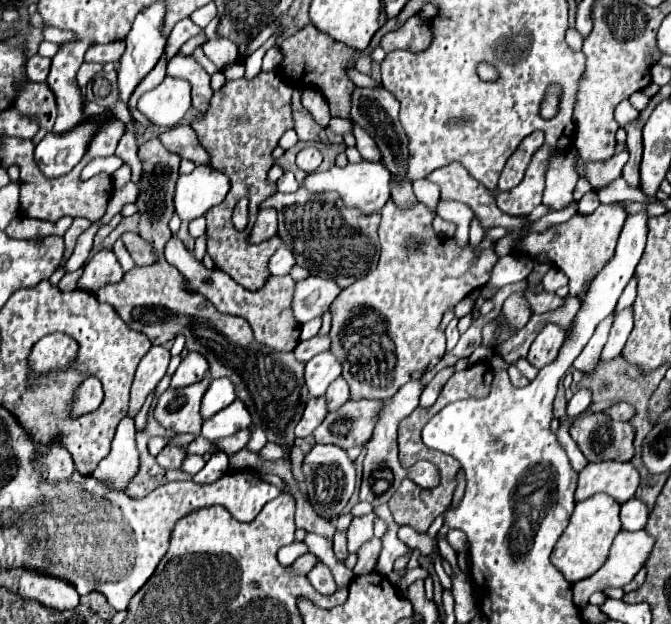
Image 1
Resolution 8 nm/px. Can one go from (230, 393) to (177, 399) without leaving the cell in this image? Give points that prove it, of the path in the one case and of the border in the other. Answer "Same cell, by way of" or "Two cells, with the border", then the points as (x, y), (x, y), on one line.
Two cells, with the border (204, 420), (200, 412), (201, 403), (204, 394), (208, 391), (208, 388), (210, 387), (211, 379)

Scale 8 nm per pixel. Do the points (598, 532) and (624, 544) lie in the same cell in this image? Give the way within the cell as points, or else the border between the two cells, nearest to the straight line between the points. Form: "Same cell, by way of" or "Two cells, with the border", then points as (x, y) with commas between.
Two cells, with the border (572, 584), (592, 576), (594, 572), (597, 572), (604, 565), (616, 536), (623, 529)

